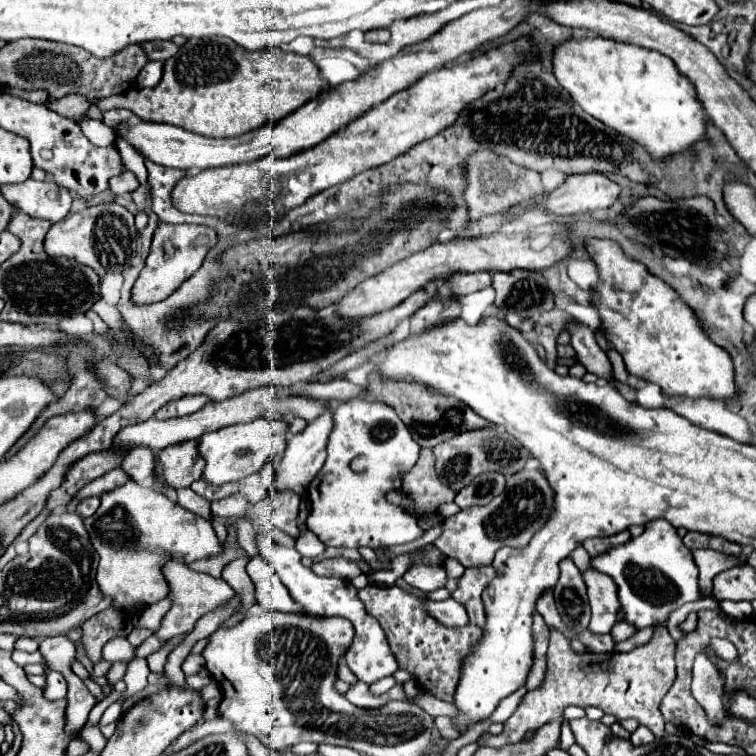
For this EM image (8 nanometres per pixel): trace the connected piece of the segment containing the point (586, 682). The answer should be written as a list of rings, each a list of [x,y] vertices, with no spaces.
[[[657,624],[654,627],[656,629],[648,644],[638,646],[632,652],[626,654],[588,652],[588,660],[584,660],[582,654],[572,650],[570,642],[560,630],[550,628],[550,646],[546,652],[548,668],[542,684],[524,694],[516,712],[504,722],[502,734],[496,736],[484,732],[476,744],[504,746],[518,742],[528,730],[538,730],[542,724],[562,716],[566,706],[580,706],[580,708],[596,706],[602,708],[606,714],[614,714],[618,720],[636,718],[640,724],[648,726],[656,738],[662,738],[666,722],[660,714],[660,702],[676,680],[676,641],[670,636],[665,625]]]

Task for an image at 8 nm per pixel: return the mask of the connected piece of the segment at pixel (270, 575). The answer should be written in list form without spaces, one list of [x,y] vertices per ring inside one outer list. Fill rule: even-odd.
[[[260,556],[250,558],[246,571],[254,582],[256,600],[274,612],[304,612],[298,604],[292,602],[286,586],[278,578],[272,566],[268,566]]]

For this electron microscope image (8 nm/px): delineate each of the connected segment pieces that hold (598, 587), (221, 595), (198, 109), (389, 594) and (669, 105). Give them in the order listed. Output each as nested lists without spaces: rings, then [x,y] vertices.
[[[592,566],[584,572],[584,582],[588,586],[588,598],[592,606],[588,630],[592,634],[608,634],[616,624],[616,614],[620,608],[618,586],[612,576],[598,572]]]
[[[168,560],[162,568],[162,574],[168,582],[168,596],[172,600],[172,608],[164,616],[160,628],[154,632],[156,638],[162,642],[190,632],[200,616],[204,616],[206,612],[210,612],[218,606],[224,606],[226,600],[232,598],[232,594],[234,594],[232,586],[224,578],[214,578],[204,572],[194,572],[190,566],[186,566],[184,562],[178,562],[178,560]]]
[[[190,38],[174,58],[168,58],[164,62],[164,76],[158,86],[132,88],[126,94],[104,98],[98,102],[98,108],[102,112],[110,108],[128,108],[144,122],[174,124],[184,130],[212,138],[234,138],[264,124],[274,124],[282,120],[286,114],[300,108],[326,86],[328,84],[320,80],[318,68],[308,56],[284,52],[280,48],[270,48],[264,52],[246,52],[240,46],[234,46],[234,42],[230,42],[228,38]]]
[[[368,584],[358,592],[358,598],[366,606],[366,612],[380,620],[382,630],[390,642],[394,656],[398,658],[400,668],[416,674],[418,683],[423,690],[429,691],[436,698],[454,702],[456,684],[462,672],[464,658],[472,652],[472,648],[482,640],[482,630],[478,626],[462,626],[458,630],[446,628],[440,622],[434,622],[416,598],[398,586],[374,586]]]
[[[592,38],[580,42],[568,40],[556,48],[554,76],[582,106],[582,110],[604,122],[608,128],[618,130],[622,136],[640,144],[654,160],[682,152],[694,152],[694,144],[706,140],[706,114],[694,90],[694,84],[684,74],[678,74],[678,68],[670,58],[654,50],[614,42],[608,38]]]

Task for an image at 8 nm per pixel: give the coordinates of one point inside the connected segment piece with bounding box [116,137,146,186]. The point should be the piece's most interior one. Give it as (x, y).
(136, 161)

